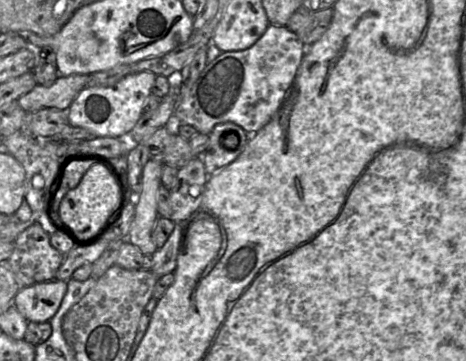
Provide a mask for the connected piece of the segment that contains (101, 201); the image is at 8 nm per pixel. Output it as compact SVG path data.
M93 164L79 185L63 197L58 213L80 238L88 238L98 233L106 218L119 203L119 188L114 176L102 164Z

